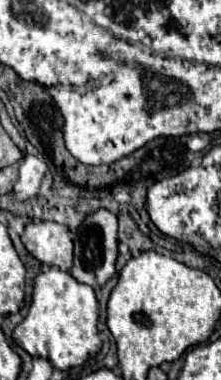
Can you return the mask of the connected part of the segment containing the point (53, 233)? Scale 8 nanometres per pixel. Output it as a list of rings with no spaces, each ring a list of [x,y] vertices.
[[[30,222],[22,234],[22,244],[42,264],[58,266],[60,270],[70,270],[72,266],[72,238],[68,228],[58,222]]]

